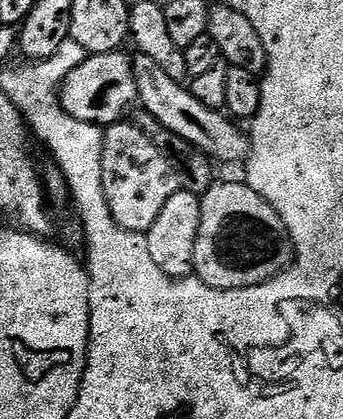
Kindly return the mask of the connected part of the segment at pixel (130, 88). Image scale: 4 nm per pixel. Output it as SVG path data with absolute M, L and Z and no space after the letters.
M121 50L86 55L62 82L62 108L72 117L76 117L76 121L88 121L103 129L111 127L113 123L123 122L131 108L139 102L134 64L131 56L126 54L125 50Z

